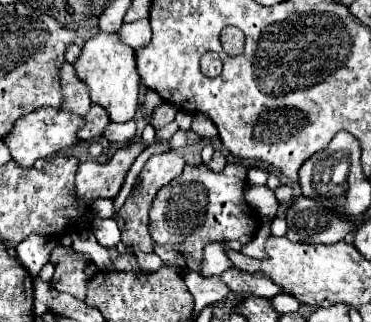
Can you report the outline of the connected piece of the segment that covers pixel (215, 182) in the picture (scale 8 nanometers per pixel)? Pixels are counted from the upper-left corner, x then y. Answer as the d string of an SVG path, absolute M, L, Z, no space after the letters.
M229 162L223 172L213 172L205 164L185 166L181 176L163 186L149 210L149 230L155 242L155 254L167 264L179 266L183 272L199 272L203 246L209 242L241 240L247 244L259 230L261 220L243 198L247 186L247 170Z

